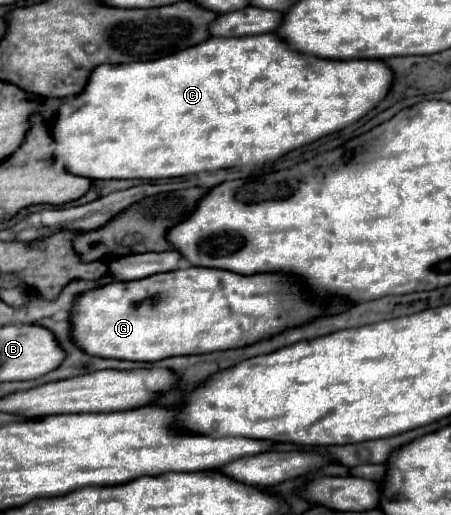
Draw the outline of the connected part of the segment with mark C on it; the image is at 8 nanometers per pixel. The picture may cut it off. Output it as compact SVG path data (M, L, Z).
M277 33L251 35L251 37L211 37L207 43L199 43L199 47L187 47L187 51L177 51L175 55L165 55L155 61L133 61L127 65L99 65L91 73L91 83L79 93L75 103L69 103L55 119L51 129L55 139L55 157L61 167L75 171L89 179L169 179L183 177L203 171L219 171L229 167L251 167L273 163L279 157L287 155L297 147L305 147L321 137L333 135L359 119L363 119L371 109L375 109L391 91L393 69L381 59L321 59L313 55L305 55L301 51L291 49Z

